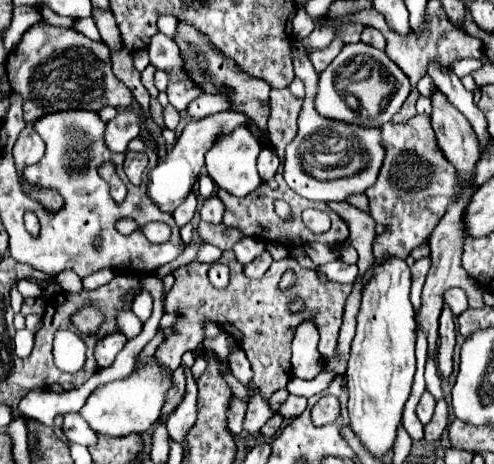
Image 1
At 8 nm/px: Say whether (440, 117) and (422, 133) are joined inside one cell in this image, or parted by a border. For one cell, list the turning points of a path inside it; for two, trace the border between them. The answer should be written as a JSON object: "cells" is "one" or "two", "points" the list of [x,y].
{"cells":"two","points":[[430,116],[430,123],[433,127],[437,146],[443,153],[443,156],[455,168],[458,168],[458,173],[462,180]]}

